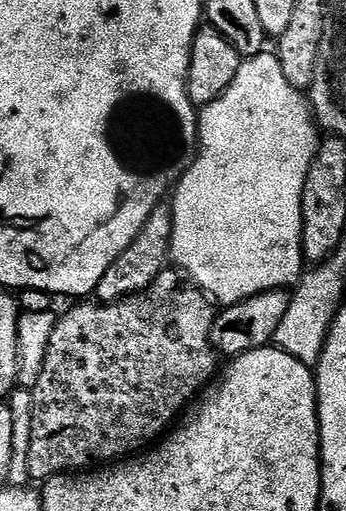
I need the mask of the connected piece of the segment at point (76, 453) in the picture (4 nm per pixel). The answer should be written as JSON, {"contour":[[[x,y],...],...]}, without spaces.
{"contour":[[[168,268],[153,280],[139,294],[131,294],[120,302],[104,302],[83,300],[72,310],[58,315],[58,322],[49,338],[48,348],[45,349],[44,366],[41,376],[34,387],[30,389],[33,396],[33,436],[29,440],[29,456],[27,457],[27,477],[42,484],[47,479],[68,472],[83,472],[96,464],[111,464],[116,460],[126,459],[144,448],[150,447],[151,441],[162,439],[172,429],[173,423],[188,409],[189,404],[196,401],[197,395],[216,377],[215,358],[217,351],[211,345],[211,329],[215,323],[216,307],[212,299],[196,288],[178,269]]]}

